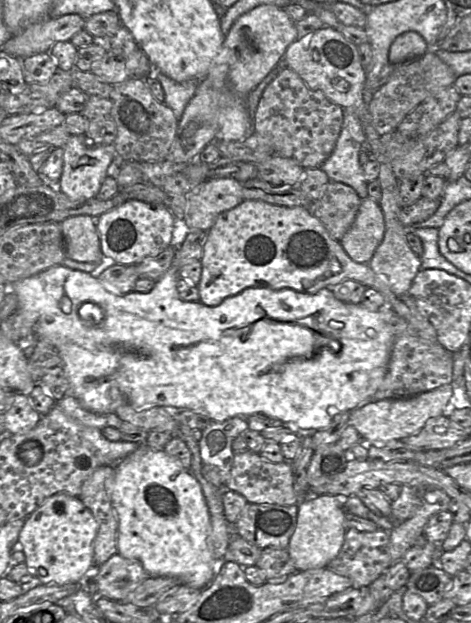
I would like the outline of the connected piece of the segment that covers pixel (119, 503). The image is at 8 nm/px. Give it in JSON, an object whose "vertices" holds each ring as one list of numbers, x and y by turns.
{"vertices":[[139,444,135,451,123,458,114,468,112,505,118,519,117,553,127,560,139,562,149,577,173,577,182,584,196,589,204,589,215,578,217,564,207,547,207,537,211,532,209,510,199,482,177,459,167,455,164,450,154,450,146,444]]}

